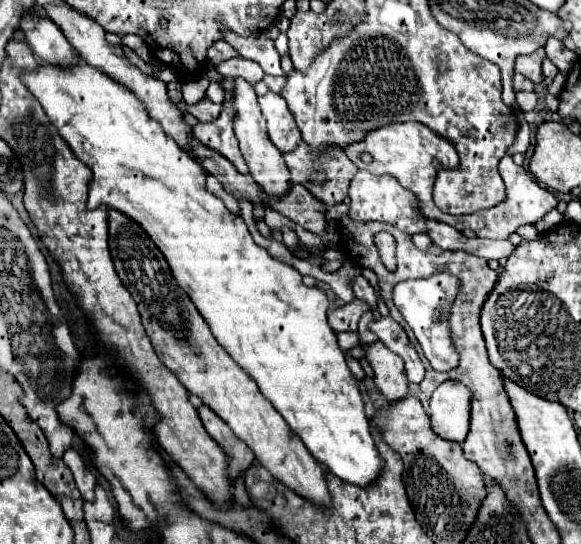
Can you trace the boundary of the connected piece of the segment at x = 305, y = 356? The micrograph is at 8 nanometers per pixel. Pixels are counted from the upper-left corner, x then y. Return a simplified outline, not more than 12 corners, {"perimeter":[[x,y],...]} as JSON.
{"perimeter":[[86,62],[22,80],[308,452],[382,474],[326,294]]}

